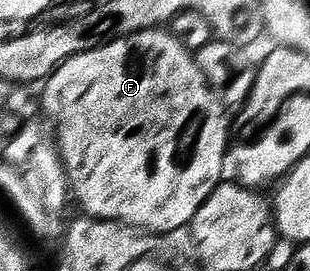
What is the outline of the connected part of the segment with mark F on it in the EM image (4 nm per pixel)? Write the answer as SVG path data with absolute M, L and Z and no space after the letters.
M163 28L143 30L139 34L130 34L108 46L85 52L81 56L73 56L65 64L58 66L42 87L41 105L50 121L53 123L59 152L63 165L67 168L70 189L73 198L79 201L82 213L89 218L100 218L106 222L121 222L125 226L134 226L136 230L150 232L160 236L171 236L174 230L190 227L197 216L201 204L209 200L209 196L224 181L223 165L229 162L229 147L233 142L233 122L227 114L228 107L215 95L215 91L201 72L196 55L185 49L176 40L175 35Z

